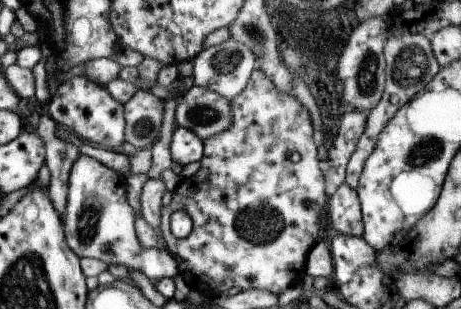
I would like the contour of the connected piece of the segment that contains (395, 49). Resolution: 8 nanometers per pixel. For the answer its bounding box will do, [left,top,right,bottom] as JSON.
[345,30,439,189]

